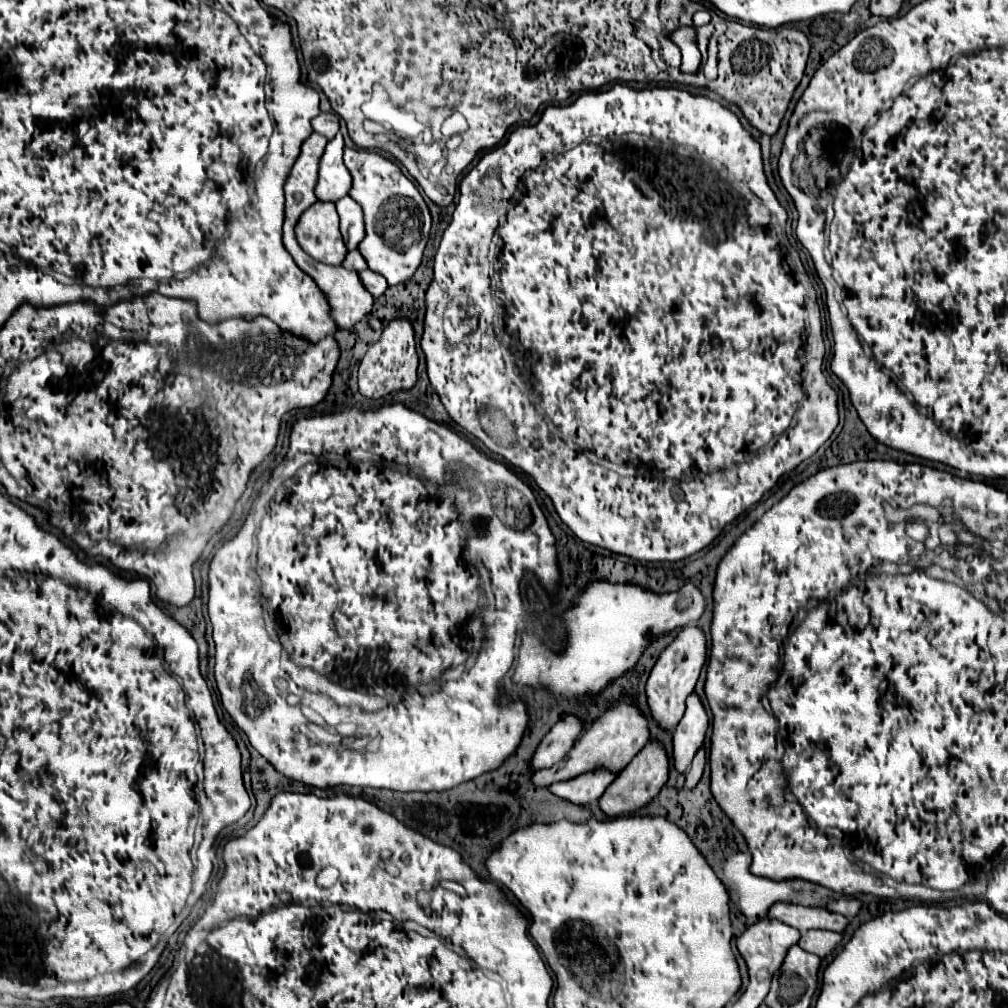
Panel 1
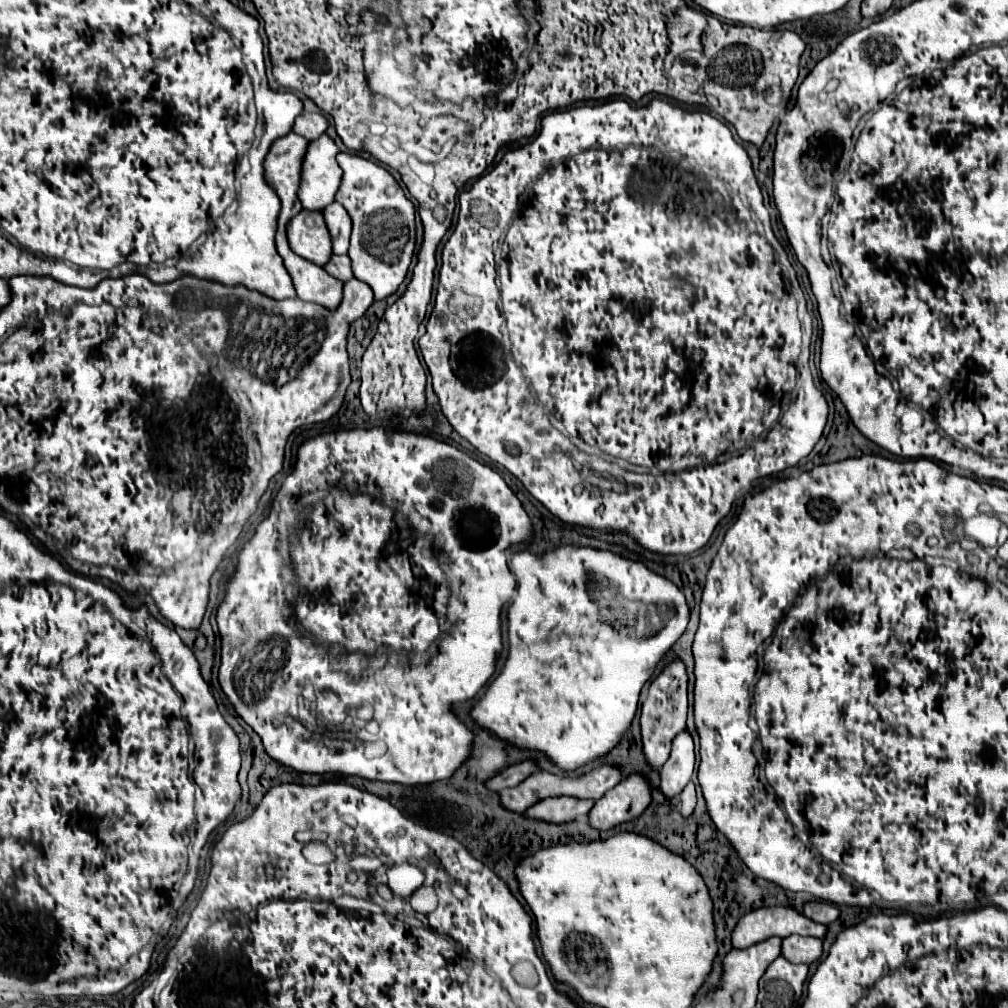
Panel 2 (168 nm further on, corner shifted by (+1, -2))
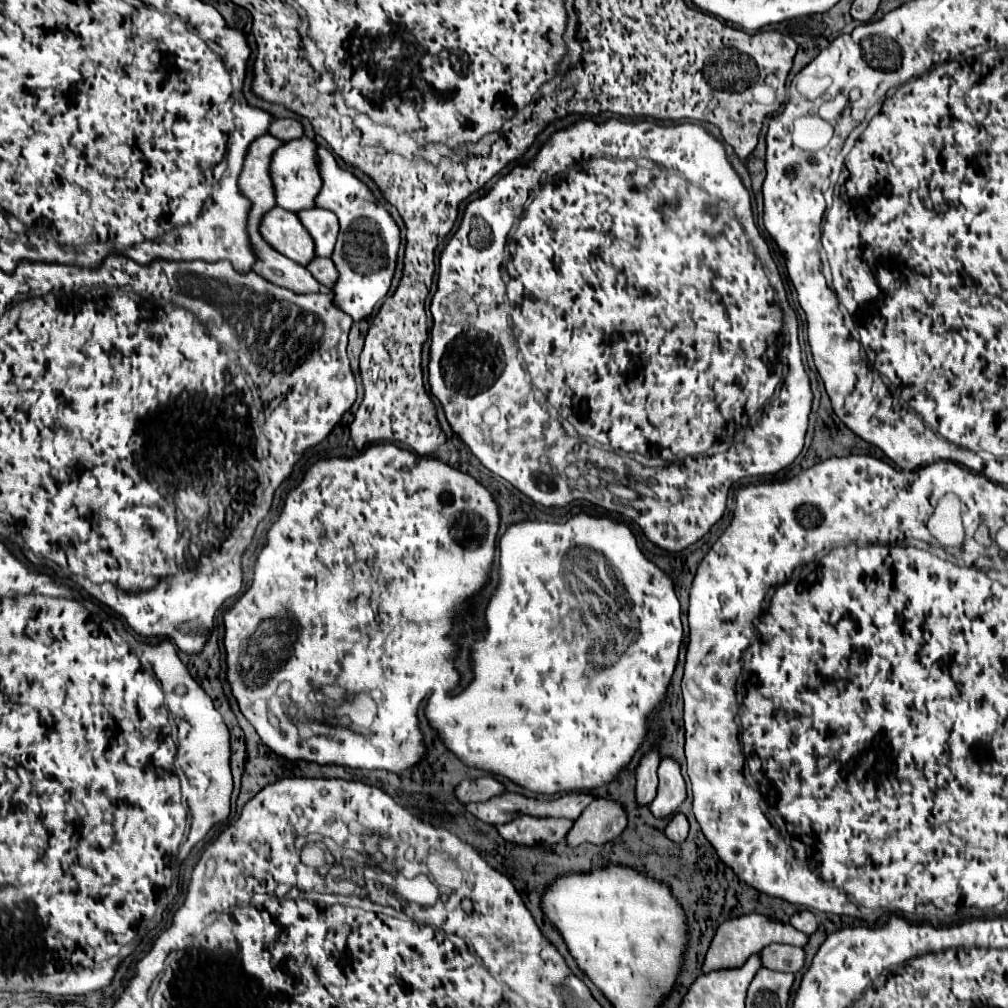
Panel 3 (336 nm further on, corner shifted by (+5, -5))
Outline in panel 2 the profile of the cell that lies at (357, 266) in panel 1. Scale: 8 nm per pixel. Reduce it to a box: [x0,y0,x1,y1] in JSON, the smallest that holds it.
[324,256,354,282]

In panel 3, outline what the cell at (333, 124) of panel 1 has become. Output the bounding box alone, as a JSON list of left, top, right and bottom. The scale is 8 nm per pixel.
[268,119,302,141]

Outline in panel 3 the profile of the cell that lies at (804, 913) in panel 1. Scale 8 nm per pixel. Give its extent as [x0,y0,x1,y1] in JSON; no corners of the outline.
[702,913,808,973]

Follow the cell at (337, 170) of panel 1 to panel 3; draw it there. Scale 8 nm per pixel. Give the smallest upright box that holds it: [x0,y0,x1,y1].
[270,137,322,211]

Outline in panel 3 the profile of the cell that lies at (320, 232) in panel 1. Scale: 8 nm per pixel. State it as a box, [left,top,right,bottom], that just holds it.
[260,209,314,265]

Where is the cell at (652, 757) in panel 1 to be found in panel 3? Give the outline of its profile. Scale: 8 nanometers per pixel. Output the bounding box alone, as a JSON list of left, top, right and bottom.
[566,799,626,847]

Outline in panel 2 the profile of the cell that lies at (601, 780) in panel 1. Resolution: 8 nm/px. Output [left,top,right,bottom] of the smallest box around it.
[526,796,596,822]

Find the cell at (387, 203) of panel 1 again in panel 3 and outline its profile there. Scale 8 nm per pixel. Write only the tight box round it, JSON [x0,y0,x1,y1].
[314,147,400,321]

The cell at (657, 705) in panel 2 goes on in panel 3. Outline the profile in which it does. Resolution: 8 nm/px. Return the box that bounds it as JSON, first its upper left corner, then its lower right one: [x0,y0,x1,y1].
[636,751,660,807]

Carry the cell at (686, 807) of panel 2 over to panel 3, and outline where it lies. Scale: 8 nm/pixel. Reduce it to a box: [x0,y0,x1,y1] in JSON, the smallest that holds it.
[664,813,688,843]

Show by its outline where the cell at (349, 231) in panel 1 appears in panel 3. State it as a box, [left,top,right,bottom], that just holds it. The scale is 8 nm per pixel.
[296,207,340,257]

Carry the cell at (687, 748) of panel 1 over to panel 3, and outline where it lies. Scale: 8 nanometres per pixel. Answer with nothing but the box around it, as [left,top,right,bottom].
[648,757,686,819]

